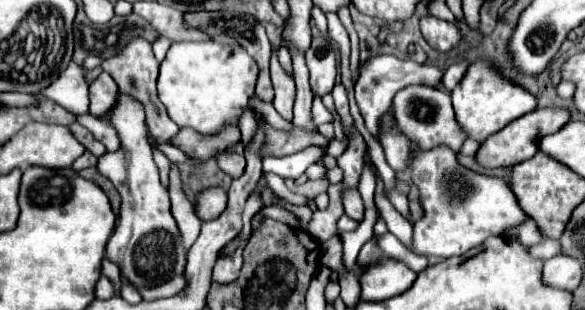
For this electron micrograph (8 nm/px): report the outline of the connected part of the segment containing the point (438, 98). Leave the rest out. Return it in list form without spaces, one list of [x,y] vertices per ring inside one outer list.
[[[412,85],[396,93],[394,103],[394,117],[400,125],[400,129],[418,143],[418,147],[432,149],[436,145],[448,145],[454,151],[460,151],[462,143],[468,139],[468,135],[462,131],[458,121],[454,119],[454,109],[450,103],[450,93],[446,89],[432,89],[432,87],[422,87],[422,85]]]

